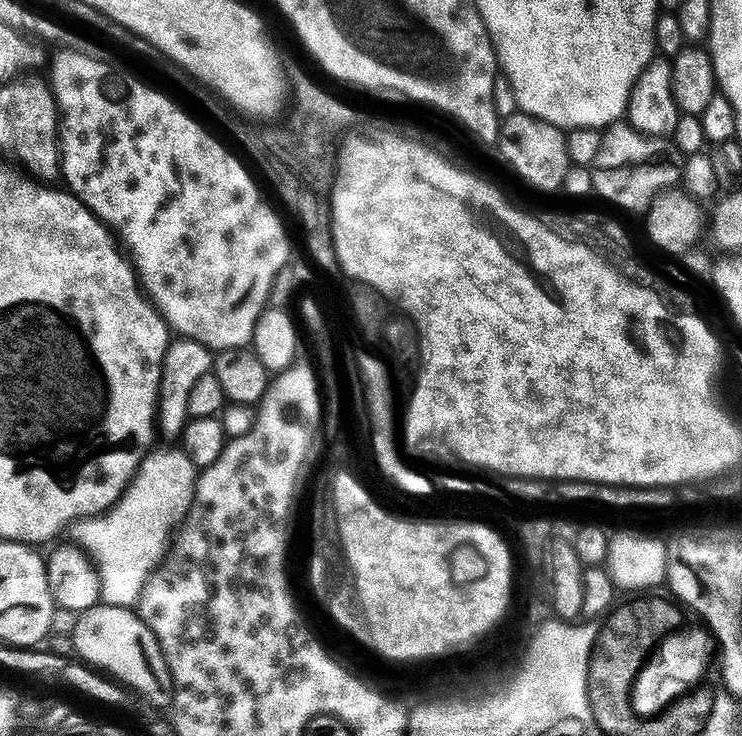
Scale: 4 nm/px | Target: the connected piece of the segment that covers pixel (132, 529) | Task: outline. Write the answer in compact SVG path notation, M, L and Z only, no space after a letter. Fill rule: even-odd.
M164 446L161 452L149 451L140 466L136 469L129 485L124 489L119 500L112 505L110 515L116 523L116 536L104 532L97 538L96 544L100 549L96 552L95 563L98 565L98 576L104 580L103 599L116 608L132 608L137 603L152 573L164 563L168 549L184 520L188 511L196 501L196 482L198 470L190 462L188 455L179 447Z

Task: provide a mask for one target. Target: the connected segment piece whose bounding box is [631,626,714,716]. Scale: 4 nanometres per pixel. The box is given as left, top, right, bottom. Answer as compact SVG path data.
M703 627L684 628L670 635L661 646L660 644L661 642L657 652L640 669L636 681L634 681L631 690L633 712L649 713L652 716L660 714L674 698L664 685L676 683L682 686L692 686L705 676L710 664L712 666L710 656L712 654L713 657L714 654L714 640L710 632Z

